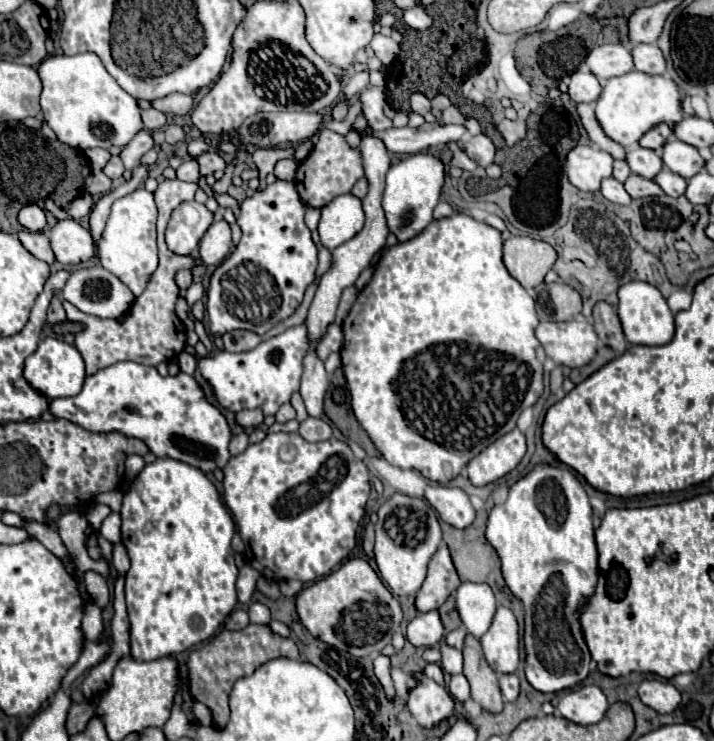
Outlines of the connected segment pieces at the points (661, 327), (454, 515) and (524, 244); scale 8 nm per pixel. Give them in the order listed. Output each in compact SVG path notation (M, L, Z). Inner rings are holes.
M628 282L618 290L618 318L630 345L662 346L674 336L674 314L660 290L648 282Z
M440 484L426 486L426 500L438 512L438 516L454 528L466 528L474 522L474 508L464 490Z
M510 236L504 240L502 262L512 278L516 278L526 290L538 286L546 272L556 262L556 250L542 240L528 236Z

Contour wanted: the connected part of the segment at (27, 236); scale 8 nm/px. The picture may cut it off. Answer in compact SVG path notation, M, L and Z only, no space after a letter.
M20 230L18 232L18 240L22 242L22 246L36 258L52 264L54 262L54 254L50 248L50 240L44 232L30 232L30 230Z

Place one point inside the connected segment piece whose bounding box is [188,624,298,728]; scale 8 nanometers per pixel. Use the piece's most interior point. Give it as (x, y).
(214, 667)

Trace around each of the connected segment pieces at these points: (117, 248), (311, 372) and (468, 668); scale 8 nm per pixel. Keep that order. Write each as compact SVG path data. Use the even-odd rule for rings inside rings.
M140 188L126 194L124 198L118 198L112 204L112 212L106 222L106 230L100 238L98 250L100 250L100 264L114 276L118 276L132 290L134 296L138 296L144 290L150 274L158 266L156 204L150 192Z
M314 350L308 352L304 358L304 374L302 374L302 386L300 386L300 396L306 404L306 410L314 418L322 418L322 400L324 392L328 388L328 374L324 370L324 362L318 360Z
M466 634L466 642L462 648L464 654L464 676L470 682L472 698L480 702L480 706L488 712L500 712L502 710L502 694L498 686L498 674L488 666L480 642Z

